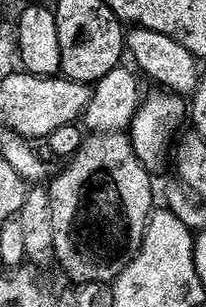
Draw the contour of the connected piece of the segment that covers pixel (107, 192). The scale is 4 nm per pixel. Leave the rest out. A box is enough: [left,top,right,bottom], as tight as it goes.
[48,133,154,285]

